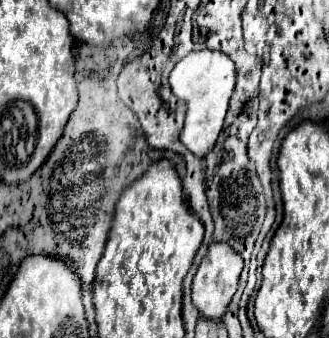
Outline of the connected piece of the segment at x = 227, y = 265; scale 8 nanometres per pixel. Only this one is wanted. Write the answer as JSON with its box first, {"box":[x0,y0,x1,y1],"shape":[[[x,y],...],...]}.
{"box":[193,243,243,319],"shape":[[[211,243],[201,265],[193,277],[193,303],[207,319],[223,319],[231,297],[239,287],[239,275],[243,269],[243,257],[229,243]]]}

